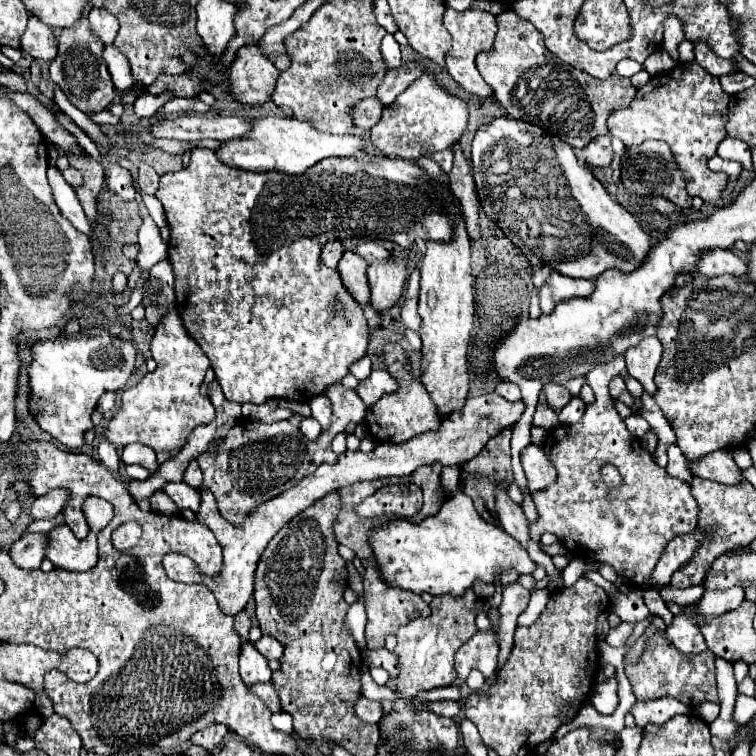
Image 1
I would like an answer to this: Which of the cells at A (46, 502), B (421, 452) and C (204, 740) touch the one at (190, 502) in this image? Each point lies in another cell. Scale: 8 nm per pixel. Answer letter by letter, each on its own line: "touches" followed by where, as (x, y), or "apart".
A: apart
B: touches (200, 500)
C: apart

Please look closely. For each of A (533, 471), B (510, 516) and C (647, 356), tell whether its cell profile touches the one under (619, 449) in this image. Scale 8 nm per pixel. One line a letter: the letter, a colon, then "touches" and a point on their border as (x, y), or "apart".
A: touches (552, 465)
B: touches (529, 532)
C: touches (625, 362)

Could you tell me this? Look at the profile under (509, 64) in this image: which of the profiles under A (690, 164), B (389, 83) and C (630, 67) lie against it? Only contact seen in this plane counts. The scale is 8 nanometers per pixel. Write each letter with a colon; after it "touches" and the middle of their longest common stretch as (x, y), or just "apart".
A: touches (619, 109)
B: apart
C: touches (622, 76)

